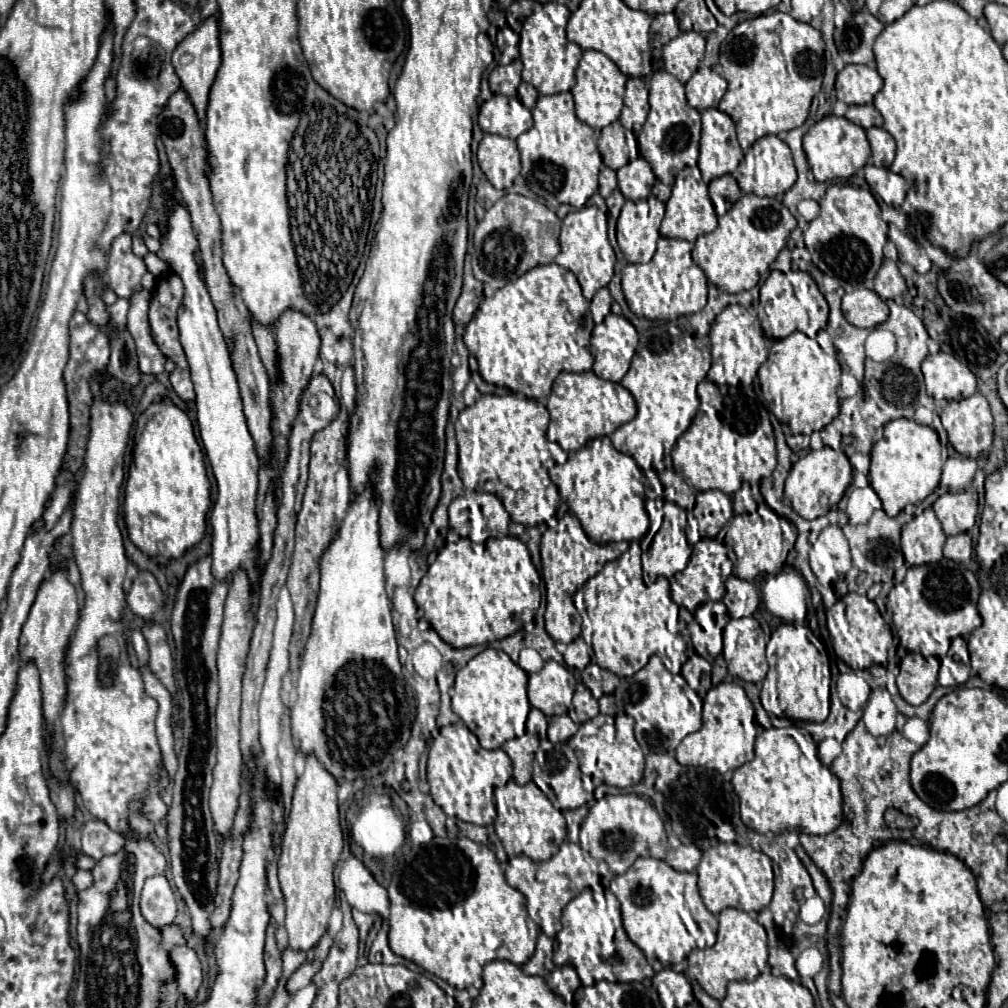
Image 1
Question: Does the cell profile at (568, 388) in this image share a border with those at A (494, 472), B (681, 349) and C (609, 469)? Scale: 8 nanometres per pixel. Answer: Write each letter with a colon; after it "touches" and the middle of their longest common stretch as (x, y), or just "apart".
A: touches (547, 436)
B: touches (635, 405)
C: touches (588, 441)

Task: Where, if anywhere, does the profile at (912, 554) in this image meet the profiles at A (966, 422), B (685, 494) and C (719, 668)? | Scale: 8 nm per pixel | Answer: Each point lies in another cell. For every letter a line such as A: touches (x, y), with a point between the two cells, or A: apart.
A: apart
B: apart
C: apart

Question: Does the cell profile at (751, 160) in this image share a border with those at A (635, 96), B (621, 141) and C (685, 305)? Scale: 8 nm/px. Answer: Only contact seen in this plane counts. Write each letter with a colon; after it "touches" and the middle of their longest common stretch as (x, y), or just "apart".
A: apart
B: apart
C: apart

